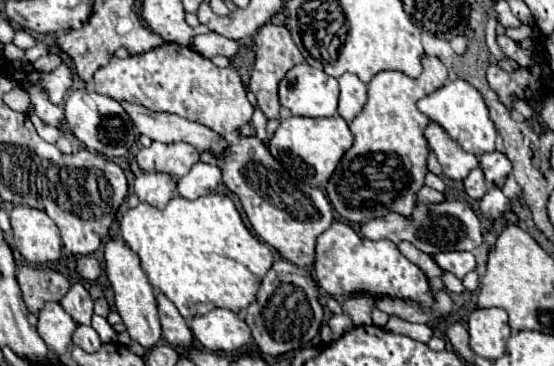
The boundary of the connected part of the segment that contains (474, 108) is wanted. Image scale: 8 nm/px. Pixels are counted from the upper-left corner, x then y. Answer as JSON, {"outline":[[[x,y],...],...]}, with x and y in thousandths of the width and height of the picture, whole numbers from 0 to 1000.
{"outline":[[[834,216],[809,221],[798,243],[758,270],[755,298],[769,320],[776,320],[783,336],[791,336],[809,363],[809,374],[819,380],[845,418],[856,418],[859,429],[866,429],[870,418],[892,413],[892,385],[895,385],[892,336],[881,314],[881,298],[874,287],[870,260],[859,243],[852,243],[852,232],[845,232],[841,221],[834,221]]]}

